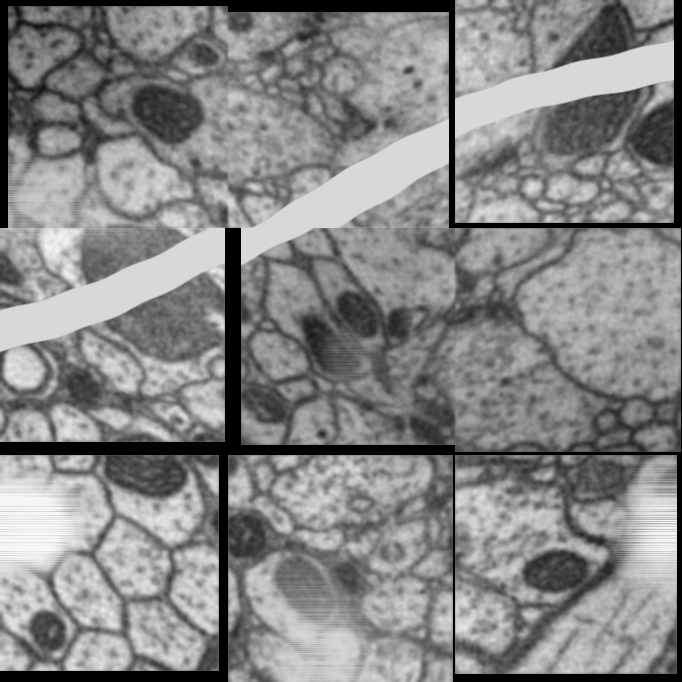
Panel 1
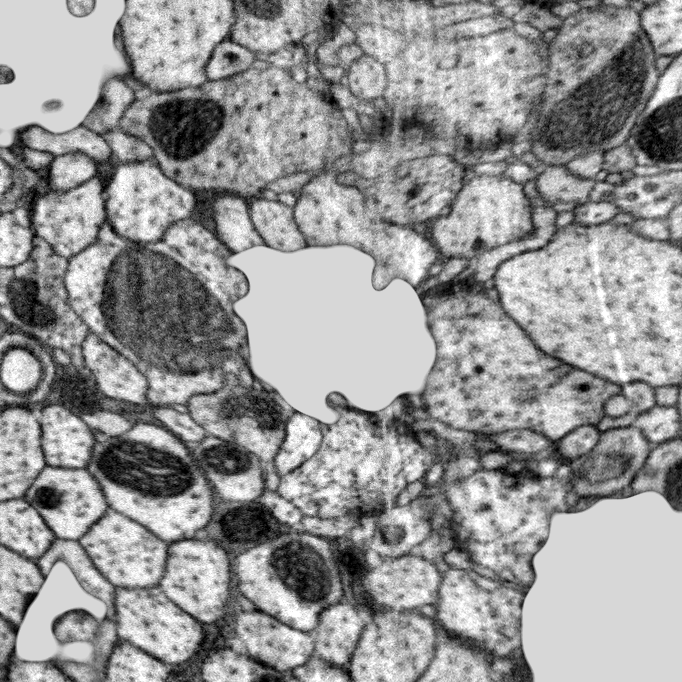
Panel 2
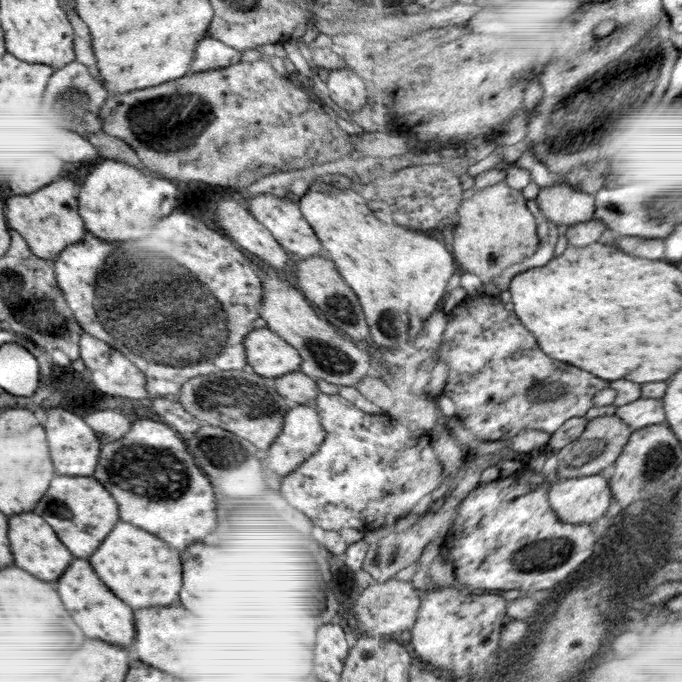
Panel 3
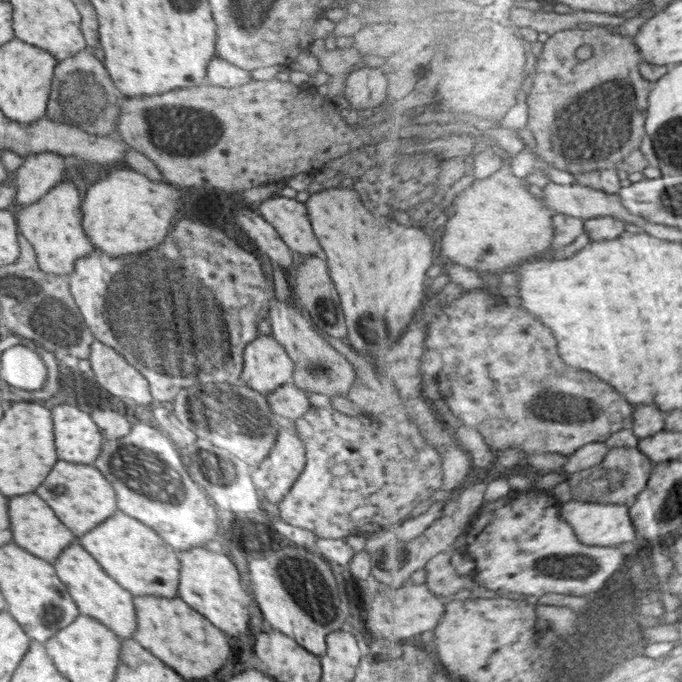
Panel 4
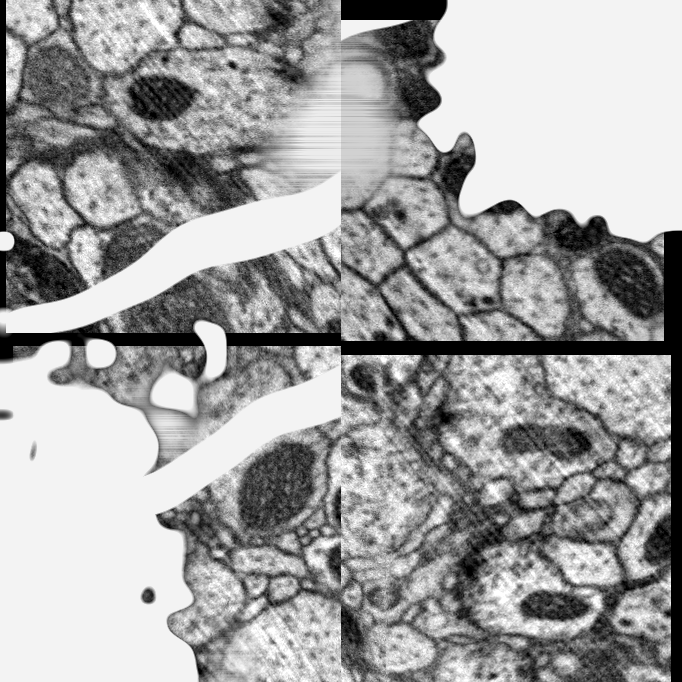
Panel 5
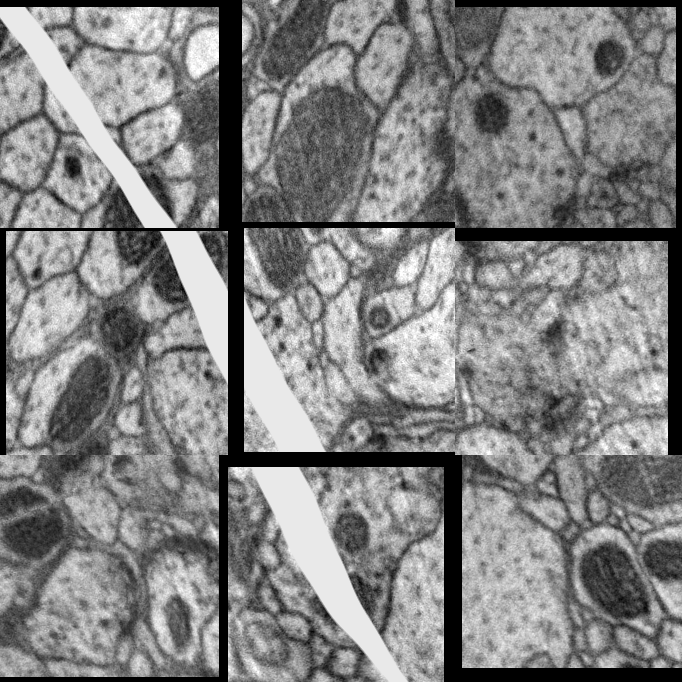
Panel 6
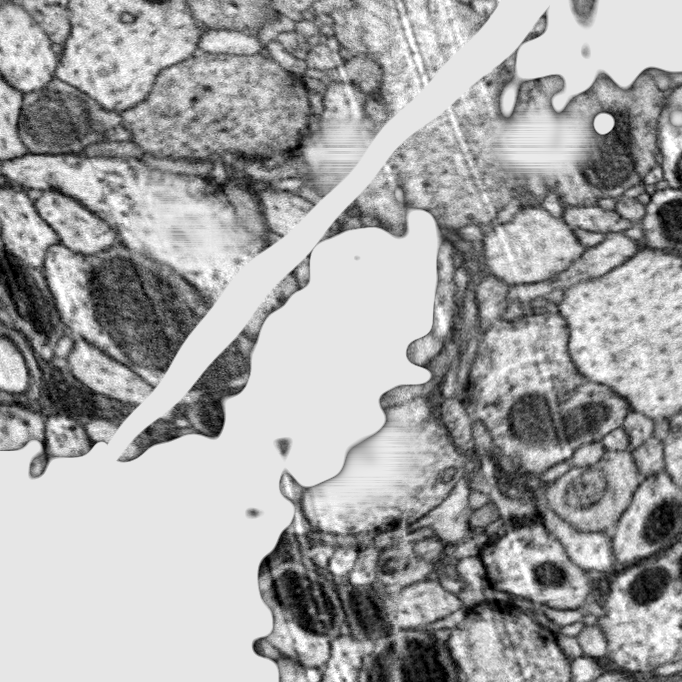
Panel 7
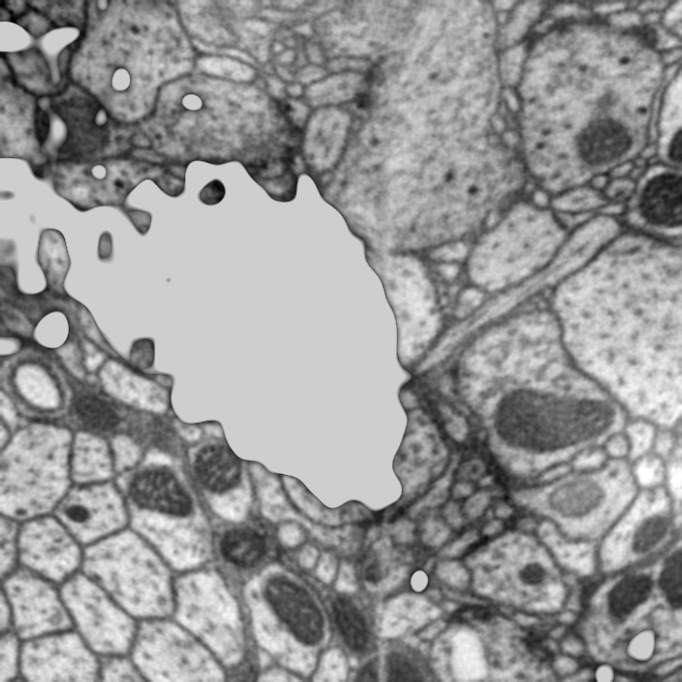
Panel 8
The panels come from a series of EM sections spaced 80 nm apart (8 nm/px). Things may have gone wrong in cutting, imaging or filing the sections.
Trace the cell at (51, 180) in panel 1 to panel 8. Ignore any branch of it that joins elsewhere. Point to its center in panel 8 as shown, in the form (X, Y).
(51, 257)

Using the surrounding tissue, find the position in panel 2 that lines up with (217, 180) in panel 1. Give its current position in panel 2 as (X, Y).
(220, 194)

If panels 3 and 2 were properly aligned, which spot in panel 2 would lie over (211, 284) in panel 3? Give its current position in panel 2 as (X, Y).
(215, 295)

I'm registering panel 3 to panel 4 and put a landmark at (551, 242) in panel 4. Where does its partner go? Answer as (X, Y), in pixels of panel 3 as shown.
(536, 255)

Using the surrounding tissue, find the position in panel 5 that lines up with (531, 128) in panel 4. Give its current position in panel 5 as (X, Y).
(217, 495)

